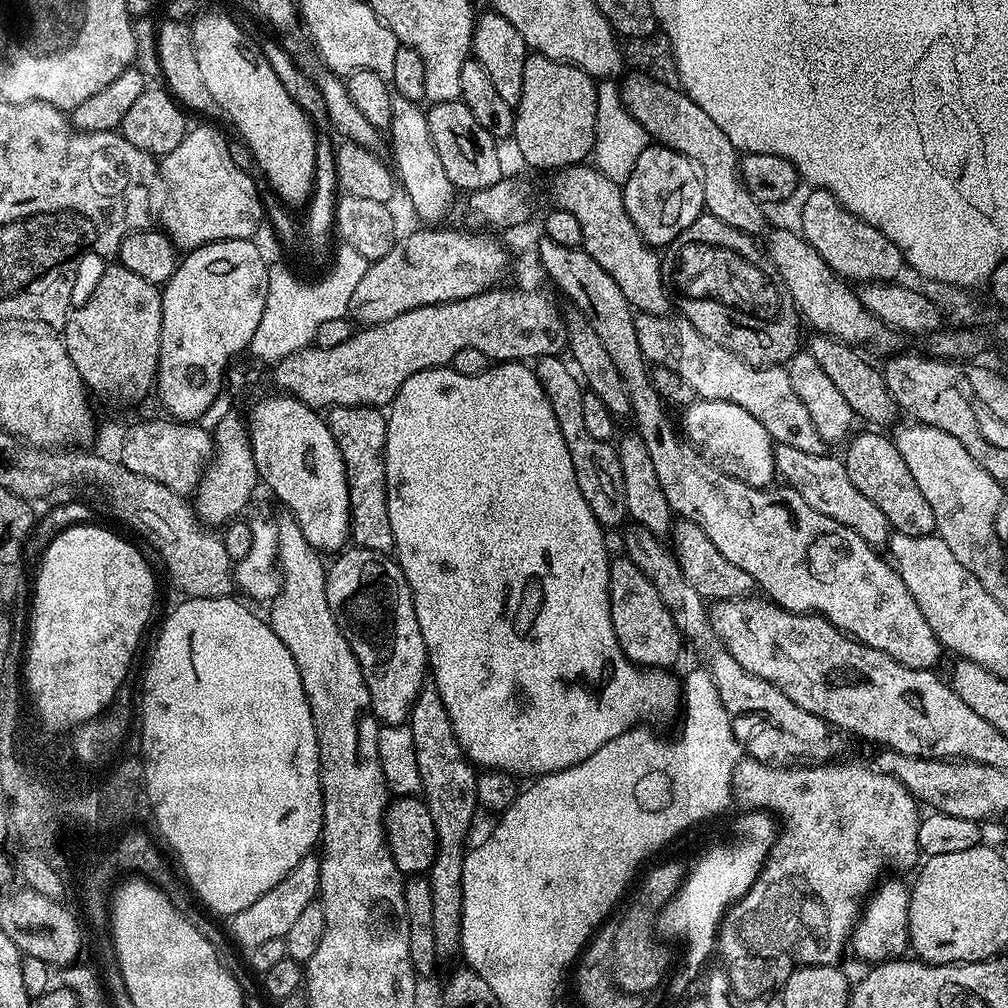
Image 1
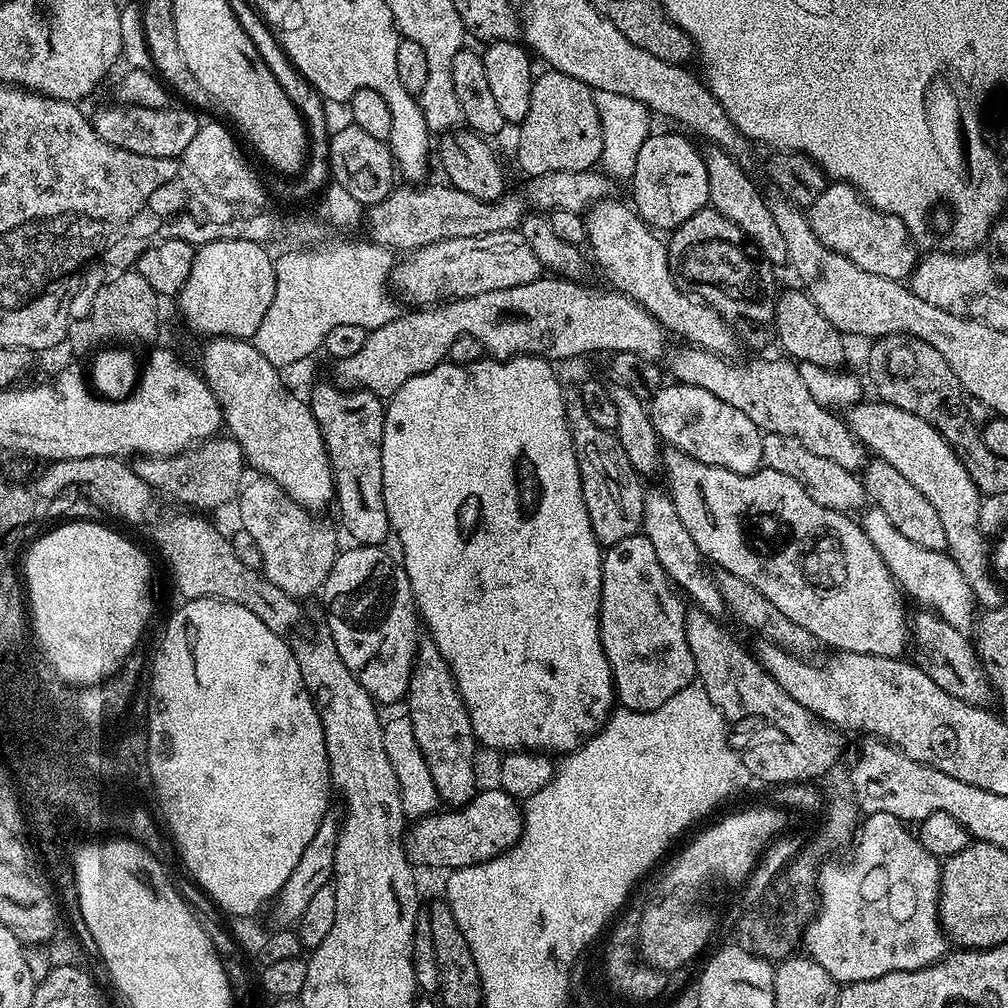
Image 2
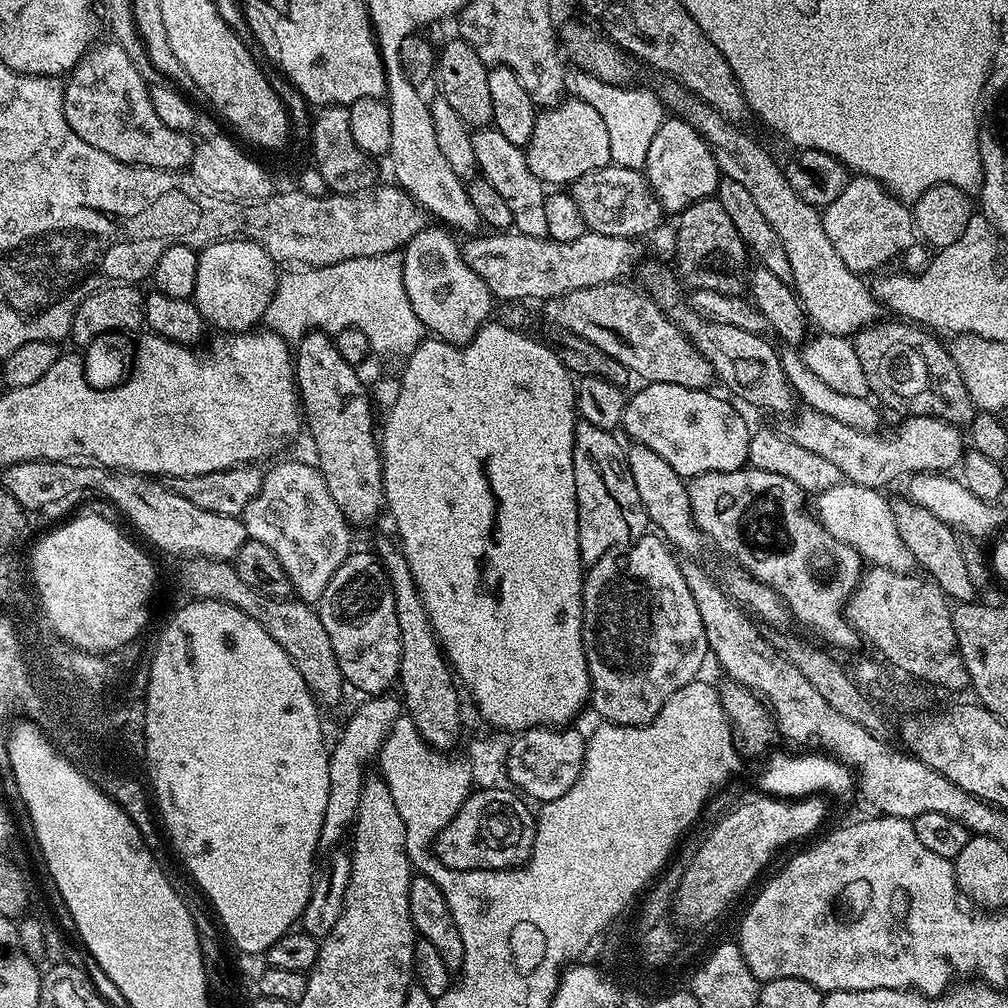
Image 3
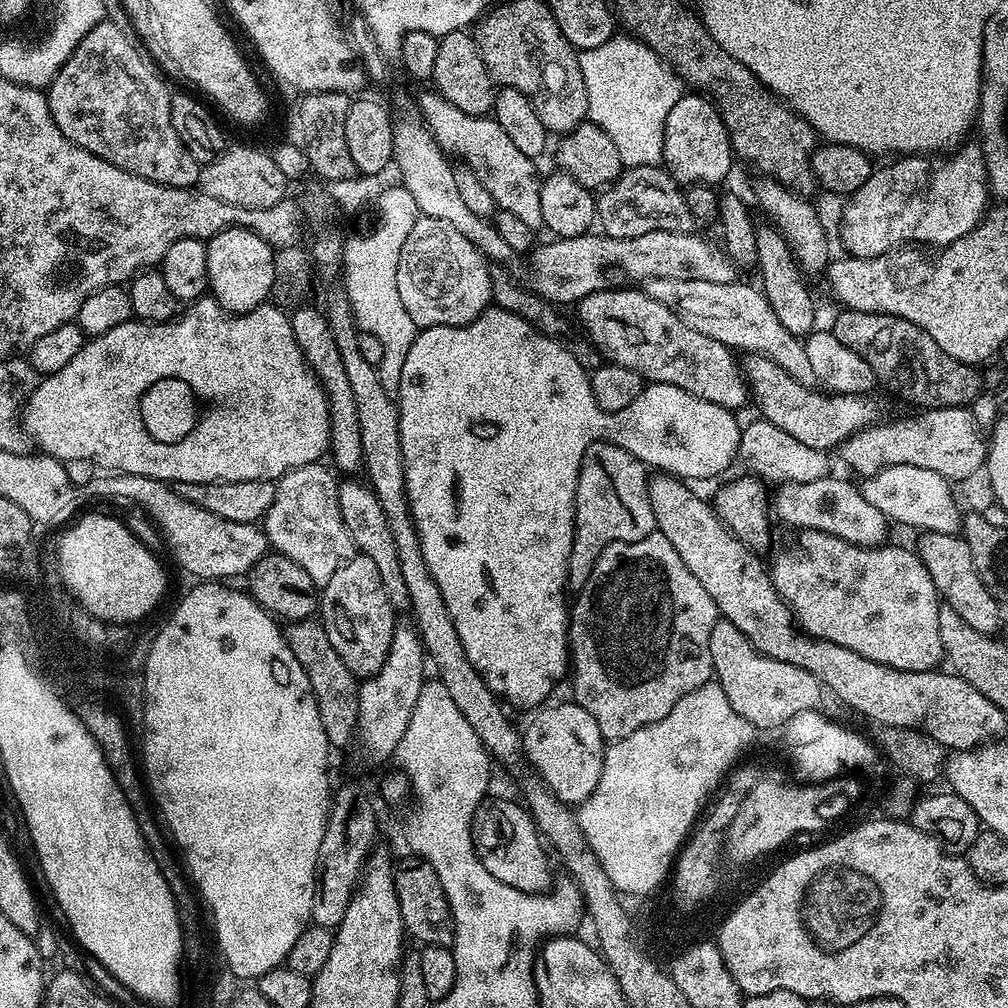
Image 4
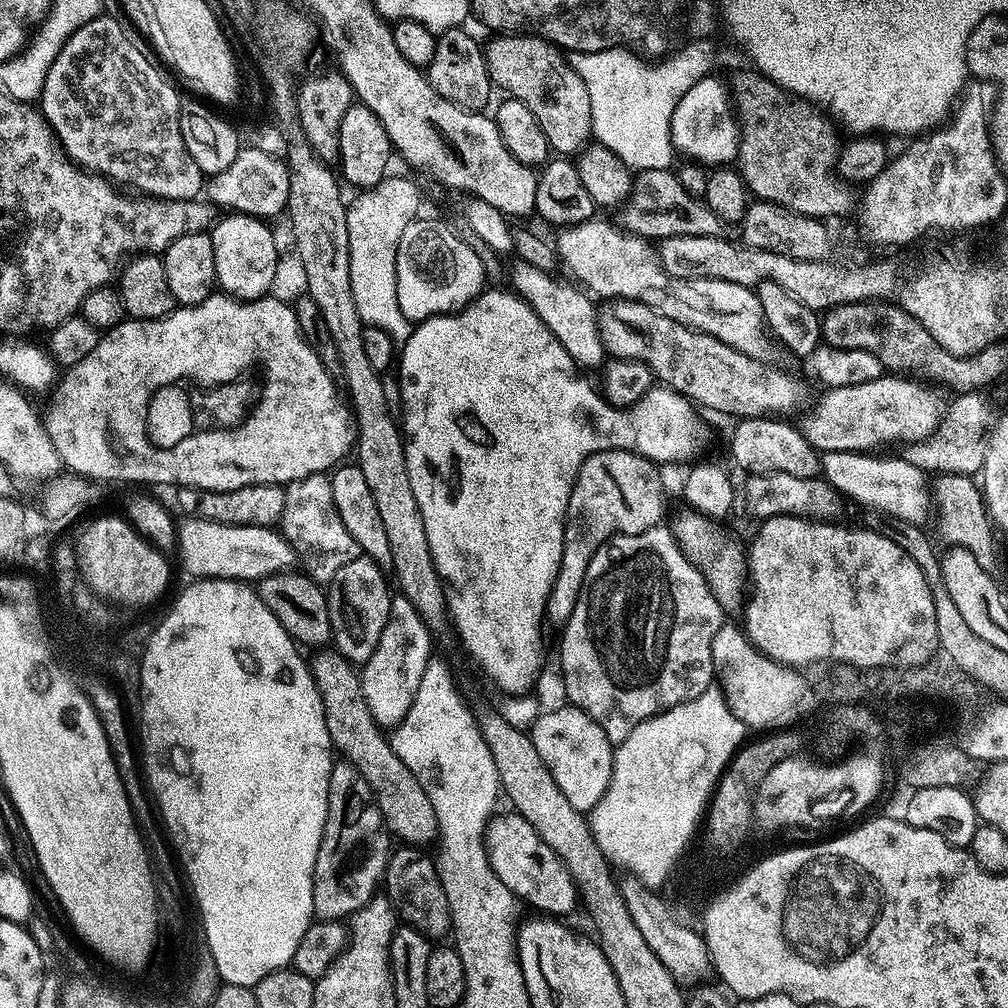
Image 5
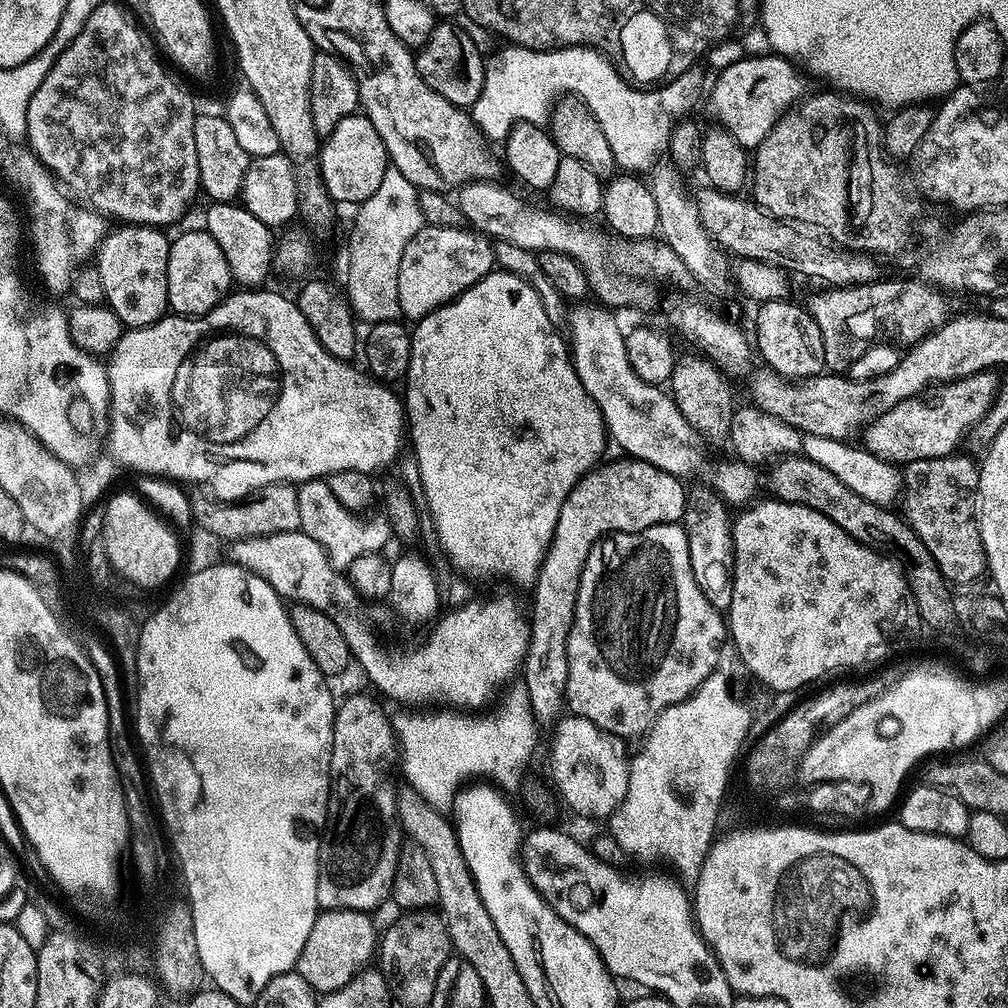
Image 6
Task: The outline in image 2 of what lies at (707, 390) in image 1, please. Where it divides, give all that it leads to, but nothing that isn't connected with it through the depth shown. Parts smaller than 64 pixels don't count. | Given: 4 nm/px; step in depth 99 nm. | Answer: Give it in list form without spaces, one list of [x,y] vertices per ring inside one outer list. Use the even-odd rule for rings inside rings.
[[[680,346],[680,349],[672,356],[672,372],[677,381],[681,384],[698,386],[702,390],[710,390],[726,406],[734,406],[734,410],[742,410],[754,426],[760,428],[761,433],[773,432],[782,434],[786,438],[794,438],[806,450],[814,450],[814,454],[822,458],[830,458],[830,462],[835,462],[837,466],[842,466],[842,470],[850,470],[859,473],[866,463],[866,449],[857,440],[855,434],[851,432],[847,423],[840,420],[835,411],[823,408],[818,402],[814,402],[814,394],[810,394],[810,389],[806,382],[802,382],[802,374],[799,367],[791,359],[779,358],[780,360],[752,360],[749,364],[732,364],[731,359],[715,356],[713,352],[707,352],[701,348],[691,346]]]

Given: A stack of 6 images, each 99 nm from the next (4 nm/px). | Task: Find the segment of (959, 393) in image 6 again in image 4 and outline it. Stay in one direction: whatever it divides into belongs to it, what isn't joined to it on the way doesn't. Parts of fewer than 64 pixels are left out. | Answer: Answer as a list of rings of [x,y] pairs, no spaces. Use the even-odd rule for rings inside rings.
[[[757,352],[747,353],[743,359],[739,361],[740,370],[751,399],[760,407],[759,415],[805,446],[814,446],[820,452],[836,450],[856,432],[877,423],[876,404],[868,396],[838,396],[807,388],[794,382],[782,366]]]

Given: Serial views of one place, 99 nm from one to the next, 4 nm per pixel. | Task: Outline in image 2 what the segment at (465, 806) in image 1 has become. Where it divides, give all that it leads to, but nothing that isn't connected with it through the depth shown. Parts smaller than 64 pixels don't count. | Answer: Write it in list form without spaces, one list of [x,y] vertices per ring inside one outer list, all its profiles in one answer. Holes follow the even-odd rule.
[[[431,638],[421,639],[417,643],[406,697],[407,704],[406,715],[414,730],[414,742],[418,742],[418,750],[422,750],[422,758],[426,758],[426,766],[430,770],[431,791],[437,792],[448,806],[463,806],[470,803],[478,791],[478,741],[448,660],[442,658],[438,646]]]

